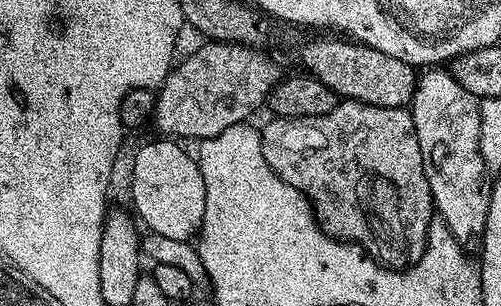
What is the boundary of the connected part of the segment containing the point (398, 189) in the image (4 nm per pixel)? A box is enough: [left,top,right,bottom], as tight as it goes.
[260,99,436,270]

